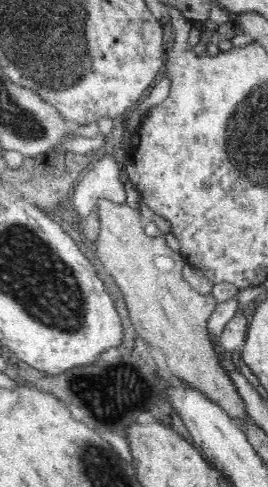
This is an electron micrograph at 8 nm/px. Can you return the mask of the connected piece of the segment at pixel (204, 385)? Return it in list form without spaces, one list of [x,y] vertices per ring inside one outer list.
[[[98,198],[96,206],[99,211],[100,231],[92,249],[105,266],[107,275],[116,281],[125,299],[124,306],[128,308],[130,321],[136,327],[138,335],[146,343],[150,343],[150,346],[160,348],[170,373],[180,380],[182,385],[204,393],[204,396],[230,415],[230,418],[244,419],[245,403],[236,390],[235,383],[227,374],[227,370],[223,369],[222,361],[219,361],[218,352],[214,349],[215,344],[208,332],[208,320],[216,309],[216,299],[198,293],[186,281],[183,276],[184,257],[172,251],[163,235],[157,237],[146,235],[144,226],[147,222],[138,210],[126,203],[116,203],[108,198]]]

